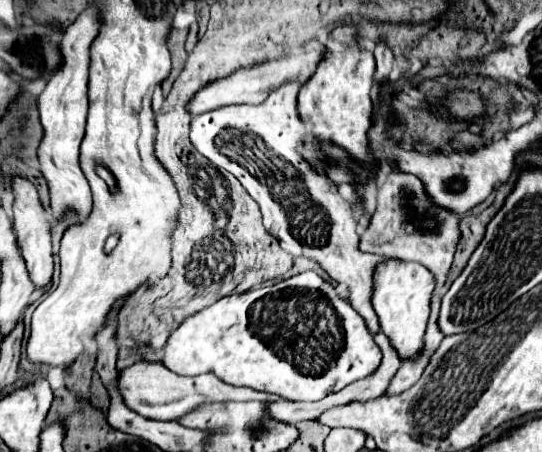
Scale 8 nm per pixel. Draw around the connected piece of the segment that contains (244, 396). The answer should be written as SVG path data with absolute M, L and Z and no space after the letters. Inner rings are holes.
M141 361L119 373L119 389L121 389L121 395L127 401L129 409L133 409L135 413L139 413L147 419L167 419L167 421L177 419L177 417L183 417L183 415L191 413L193 409L197 409L205 403L223 403L223 401L275 403L275 401L289 401L289 399L283 399L283 397L277 397L277 395L271 395L271 393L261 393L261 391L249 389L249 387L235 387L235 385L223 383L217 377L213 377L211 373L195 375L195 377L183 377L183 375L177 375L177 373L171 371L171 391L167 389L167 393L159 397L159 403L155 403L155 393L153 393L153 399L151 399L151 393L141 393L141 379L139 379L141 371L139 371L139 367L141 367Z

